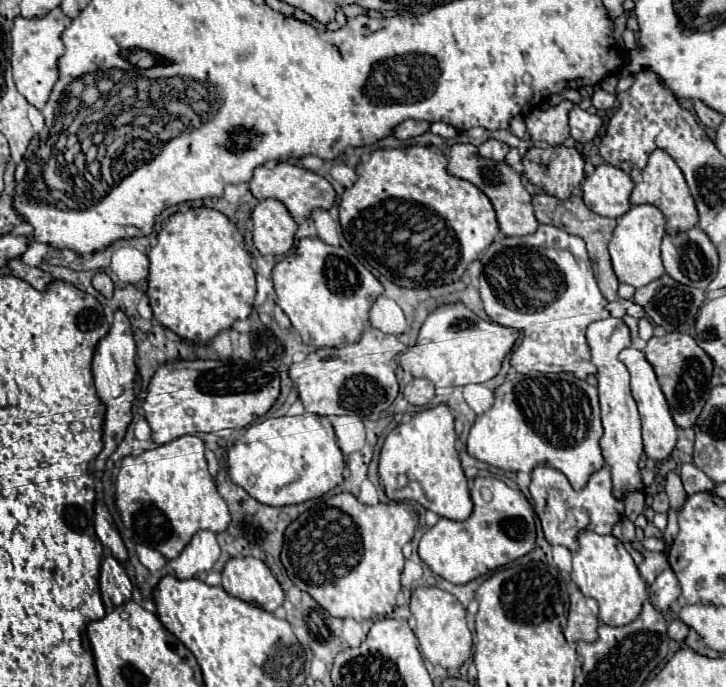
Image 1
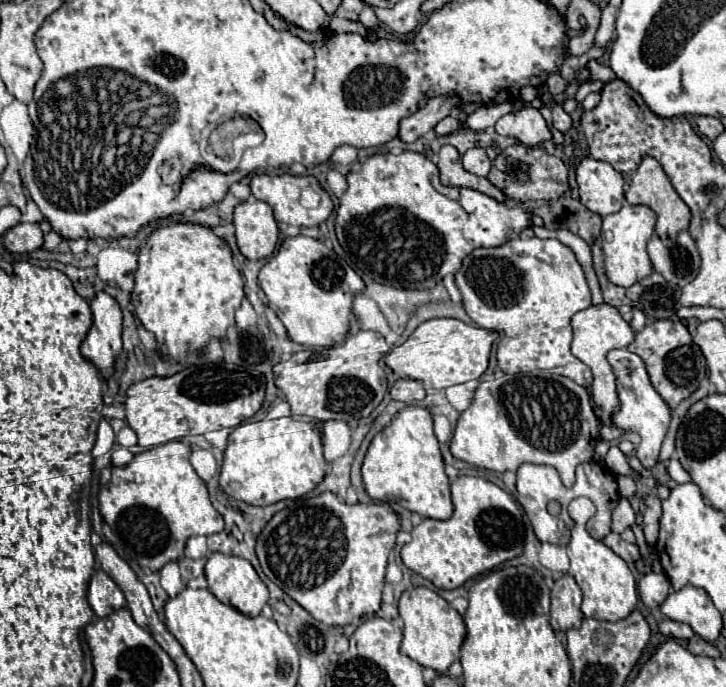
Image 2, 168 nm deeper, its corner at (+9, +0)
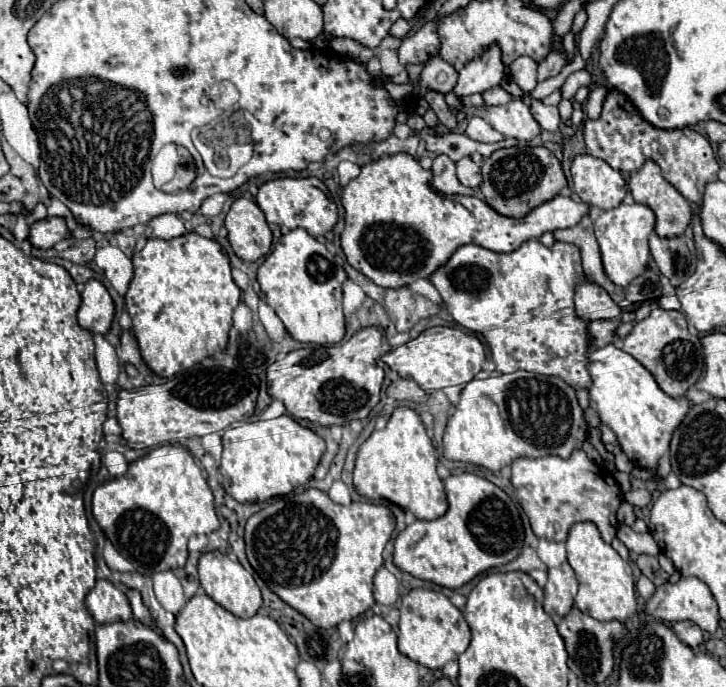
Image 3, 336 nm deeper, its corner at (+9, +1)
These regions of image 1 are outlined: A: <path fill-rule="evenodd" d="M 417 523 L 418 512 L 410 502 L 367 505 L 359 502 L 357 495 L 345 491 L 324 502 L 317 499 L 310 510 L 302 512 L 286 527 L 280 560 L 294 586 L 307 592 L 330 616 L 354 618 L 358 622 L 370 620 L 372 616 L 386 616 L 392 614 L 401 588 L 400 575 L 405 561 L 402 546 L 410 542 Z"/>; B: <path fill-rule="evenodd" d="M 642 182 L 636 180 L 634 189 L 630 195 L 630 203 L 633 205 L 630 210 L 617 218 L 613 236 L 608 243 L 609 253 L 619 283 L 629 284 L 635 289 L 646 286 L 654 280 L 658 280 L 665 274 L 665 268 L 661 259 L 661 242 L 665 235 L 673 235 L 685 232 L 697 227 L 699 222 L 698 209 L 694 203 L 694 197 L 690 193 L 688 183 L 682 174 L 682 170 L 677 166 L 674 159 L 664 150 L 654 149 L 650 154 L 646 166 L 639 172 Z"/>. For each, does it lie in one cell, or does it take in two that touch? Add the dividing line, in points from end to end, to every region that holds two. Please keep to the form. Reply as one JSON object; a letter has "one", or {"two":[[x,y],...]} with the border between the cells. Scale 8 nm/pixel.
{"A":"one","B":{"two":[[633,205],[641,203],[655,205],[663,215],[665,232]]}}

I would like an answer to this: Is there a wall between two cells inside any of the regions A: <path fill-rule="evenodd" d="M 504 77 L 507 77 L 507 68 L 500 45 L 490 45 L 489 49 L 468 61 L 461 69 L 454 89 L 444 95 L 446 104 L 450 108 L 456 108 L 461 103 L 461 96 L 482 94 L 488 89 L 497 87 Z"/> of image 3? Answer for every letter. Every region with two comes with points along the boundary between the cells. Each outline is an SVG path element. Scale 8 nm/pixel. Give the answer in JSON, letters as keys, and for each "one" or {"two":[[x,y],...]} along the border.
{"A":"one"}

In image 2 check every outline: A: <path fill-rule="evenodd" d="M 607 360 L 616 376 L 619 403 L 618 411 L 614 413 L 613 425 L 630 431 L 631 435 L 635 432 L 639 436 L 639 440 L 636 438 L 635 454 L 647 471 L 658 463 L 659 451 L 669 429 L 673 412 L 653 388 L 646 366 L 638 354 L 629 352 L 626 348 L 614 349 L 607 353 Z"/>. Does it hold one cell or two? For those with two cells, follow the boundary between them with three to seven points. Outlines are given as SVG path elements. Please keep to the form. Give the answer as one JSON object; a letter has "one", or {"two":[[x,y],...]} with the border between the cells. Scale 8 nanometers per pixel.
{"A":"one"}

